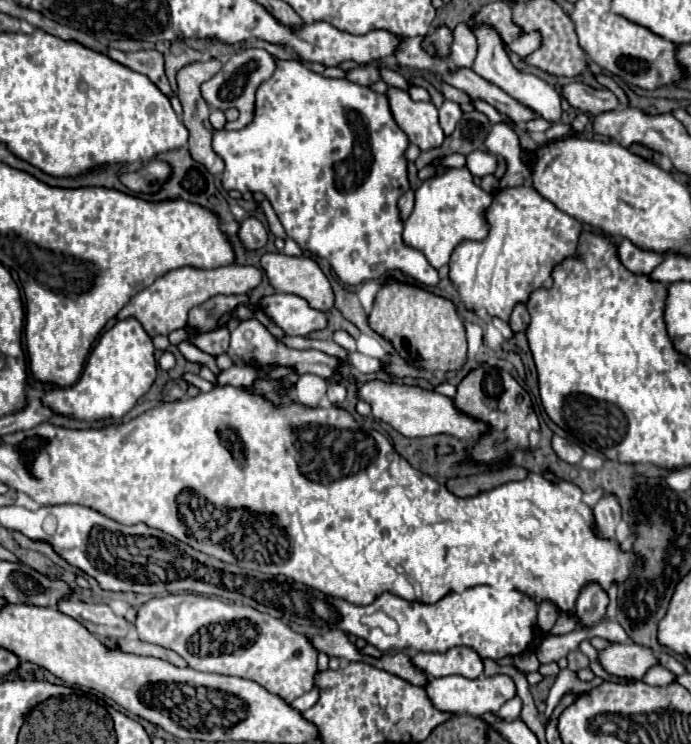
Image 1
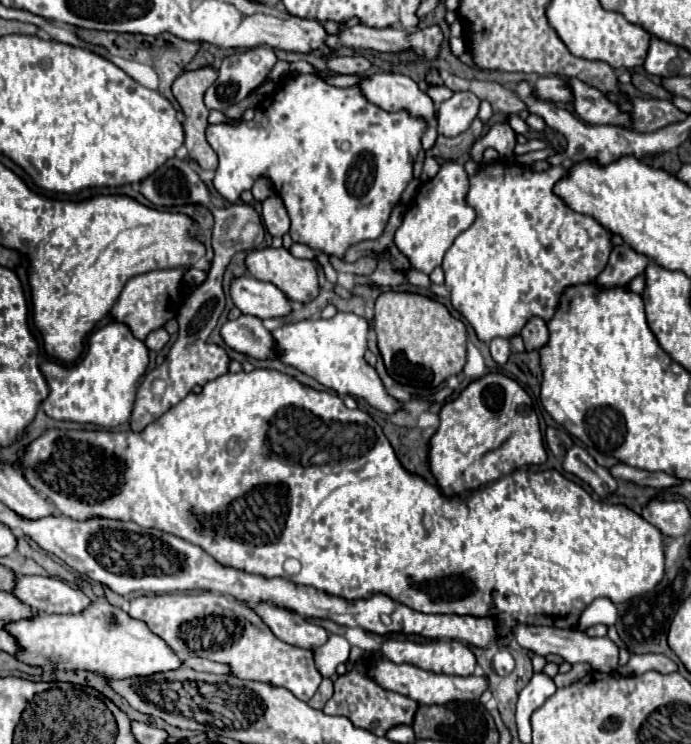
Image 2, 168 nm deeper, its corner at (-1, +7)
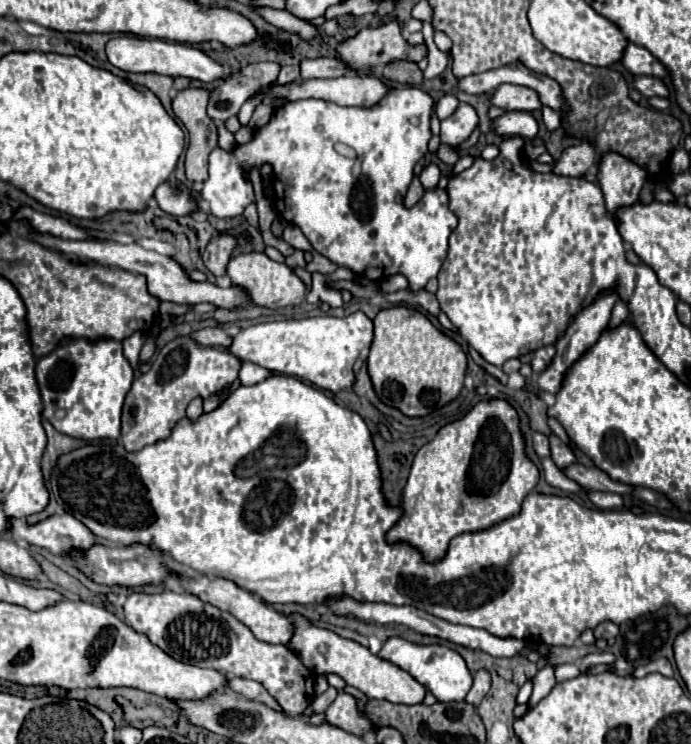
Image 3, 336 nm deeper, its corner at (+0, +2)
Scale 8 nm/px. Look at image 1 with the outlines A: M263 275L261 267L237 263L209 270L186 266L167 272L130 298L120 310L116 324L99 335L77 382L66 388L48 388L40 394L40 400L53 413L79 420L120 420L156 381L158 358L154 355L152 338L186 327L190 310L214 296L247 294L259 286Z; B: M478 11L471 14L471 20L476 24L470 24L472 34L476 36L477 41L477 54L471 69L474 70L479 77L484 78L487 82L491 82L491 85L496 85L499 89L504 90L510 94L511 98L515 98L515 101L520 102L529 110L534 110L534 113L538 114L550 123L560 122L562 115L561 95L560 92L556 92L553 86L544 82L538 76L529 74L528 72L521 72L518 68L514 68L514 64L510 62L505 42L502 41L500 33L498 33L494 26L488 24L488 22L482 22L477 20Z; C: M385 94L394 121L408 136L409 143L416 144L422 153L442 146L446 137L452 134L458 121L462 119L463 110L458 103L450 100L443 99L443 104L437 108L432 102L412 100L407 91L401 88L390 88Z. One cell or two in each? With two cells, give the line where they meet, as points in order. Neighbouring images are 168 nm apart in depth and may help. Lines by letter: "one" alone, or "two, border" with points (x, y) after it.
A: two, border (118, 320), (123, 317), (135, 317), (152, 337)
B: one
C: two, border (438, 108), (438, 123), (446, 136)

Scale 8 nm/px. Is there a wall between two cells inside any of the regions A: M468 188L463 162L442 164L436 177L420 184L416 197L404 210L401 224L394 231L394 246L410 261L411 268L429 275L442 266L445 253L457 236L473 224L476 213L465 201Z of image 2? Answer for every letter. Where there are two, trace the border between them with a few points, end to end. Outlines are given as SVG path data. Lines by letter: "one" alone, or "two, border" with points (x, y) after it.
A: one

